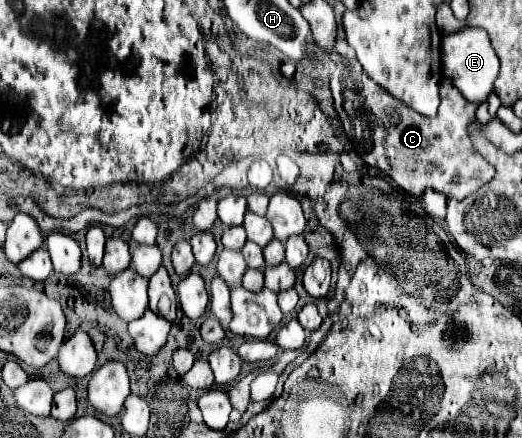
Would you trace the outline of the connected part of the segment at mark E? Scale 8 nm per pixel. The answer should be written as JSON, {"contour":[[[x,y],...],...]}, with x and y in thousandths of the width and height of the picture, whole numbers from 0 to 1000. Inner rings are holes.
{"contour":[[[895,62],[872,75],[860,75],[845,89],[845,164],[902,235],[933,231],[944,208],[944,189],[956,171],[956,135],[937,98],[937,80],[925,66]]]}

